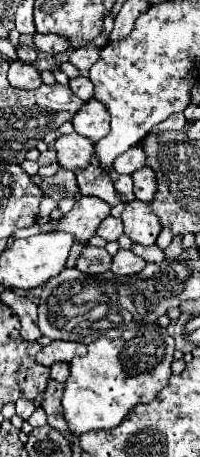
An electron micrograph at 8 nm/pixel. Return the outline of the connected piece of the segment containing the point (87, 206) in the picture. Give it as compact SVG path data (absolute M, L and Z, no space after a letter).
M82 196L80 200L76 200L73 209L60 220L58 230L74 234L76 240L88 242L94 236L98 224L108 214L110 214L110 204L106 204L100 198Z

